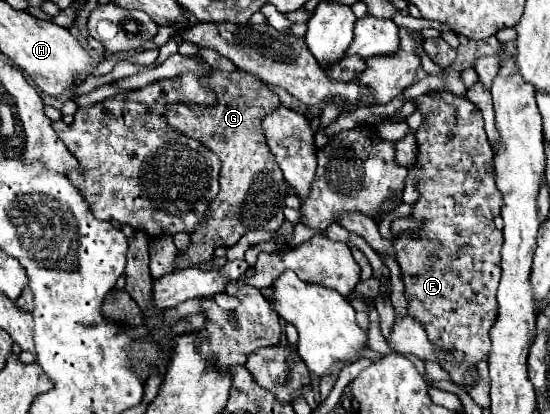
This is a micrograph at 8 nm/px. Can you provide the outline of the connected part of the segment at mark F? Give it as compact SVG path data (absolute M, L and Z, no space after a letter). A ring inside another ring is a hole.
M428 92L418 100L418 108L426 116L424 124L416 132L418 140L418 164L422 168L418 190L420 200L414 204L412 218L424 220L420 228L416 228L422 238L412 238L408 232L396 238L394 250L396 260L402 268L402 278L406 284L408 298L408 314L418 318L432 342L436 346L444 346L444 350L462 350L468 358L470 366L476 366L478 360L486 358L490 350L488 330L496 320L496 288L500 282L500 250L502 250L502 232L494 226L494 216L500 214L502 198L496 190L496 182L492 178L492 146L488 144L484 132L484 120L470 100L454 94L438 94ZM442 244L442 250L436 254L434 246Z

